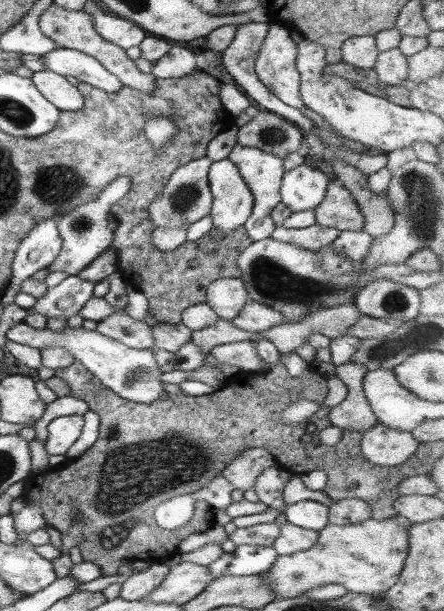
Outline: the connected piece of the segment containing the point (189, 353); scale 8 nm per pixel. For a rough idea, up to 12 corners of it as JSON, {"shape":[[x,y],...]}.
{"shape":[[191,340],[177,352],[153,350],[163,372],[195,370],[204,352]]}

